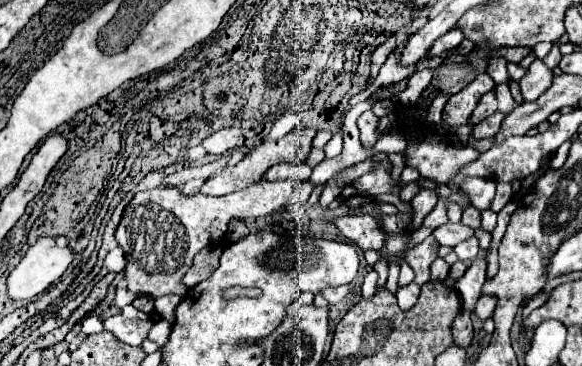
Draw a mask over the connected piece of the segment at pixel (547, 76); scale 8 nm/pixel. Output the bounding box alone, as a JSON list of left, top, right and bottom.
[519,59,553,101]

